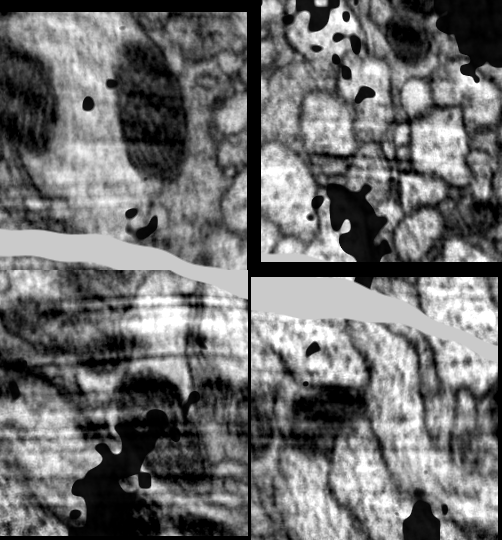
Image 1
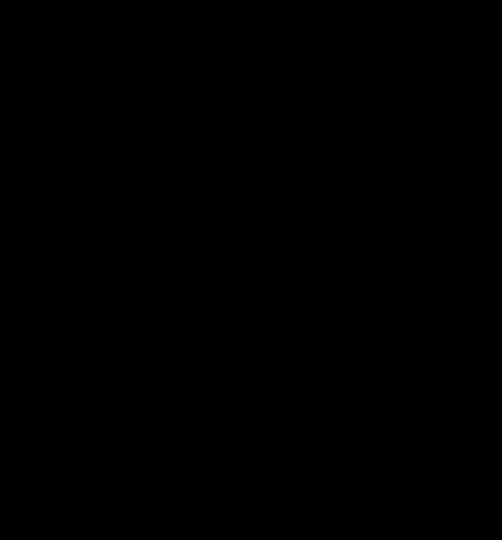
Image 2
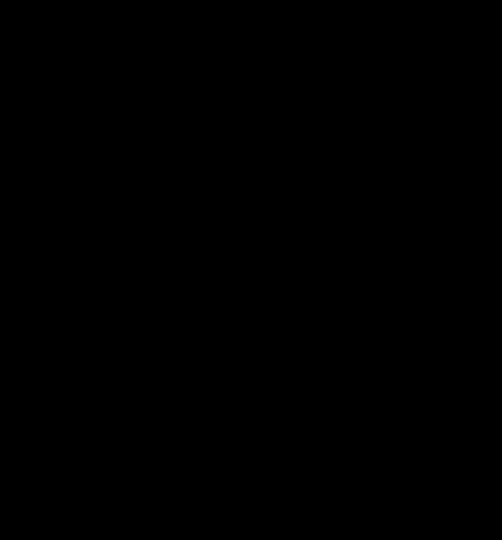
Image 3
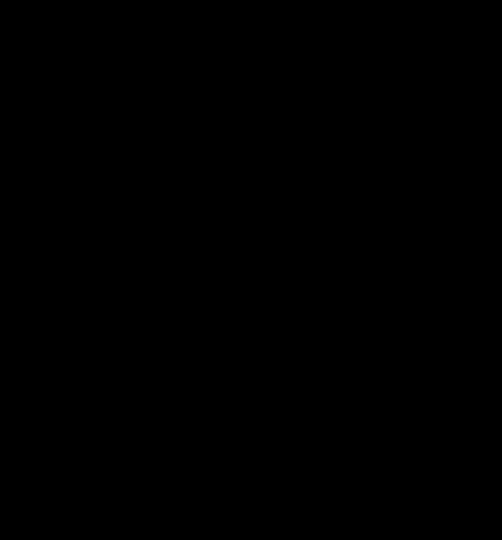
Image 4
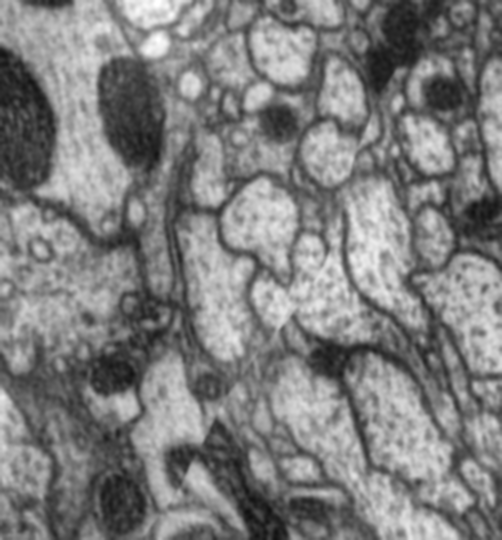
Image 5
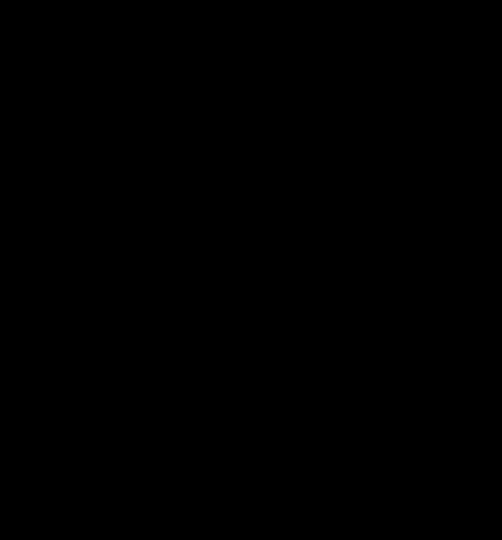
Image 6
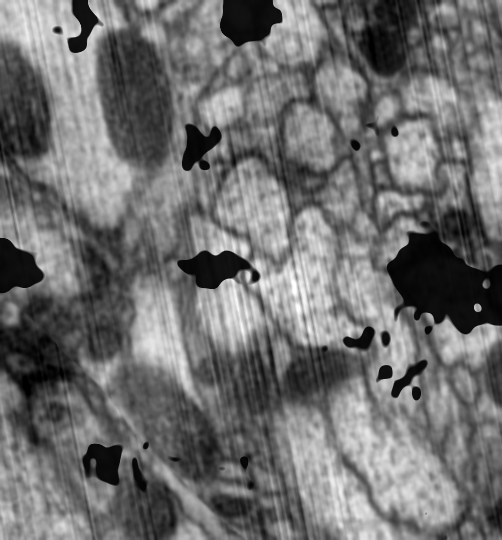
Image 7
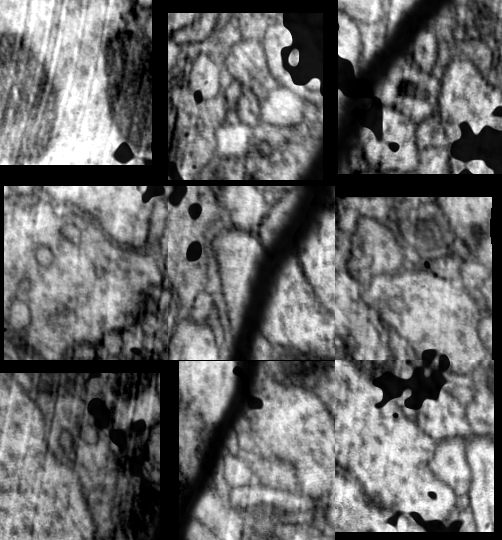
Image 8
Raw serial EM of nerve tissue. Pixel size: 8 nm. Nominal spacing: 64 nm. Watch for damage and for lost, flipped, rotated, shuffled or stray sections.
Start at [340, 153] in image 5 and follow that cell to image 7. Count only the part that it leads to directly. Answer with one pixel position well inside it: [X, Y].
[311, 141]

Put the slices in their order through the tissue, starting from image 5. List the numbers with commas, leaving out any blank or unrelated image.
5, 8, 7, 1

